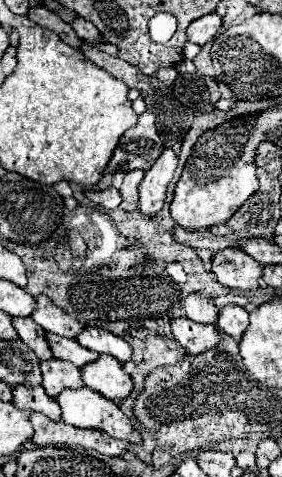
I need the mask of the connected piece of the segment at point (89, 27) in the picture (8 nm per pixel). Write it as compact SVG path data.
M75 18L75 20L71 22L71 28L73 28L73 30L77 32L77 36L83 38L83 40L101 42L101 38L99 38L99 34L97 34L97 28L95 28L91 22L83 20L83 18Z

